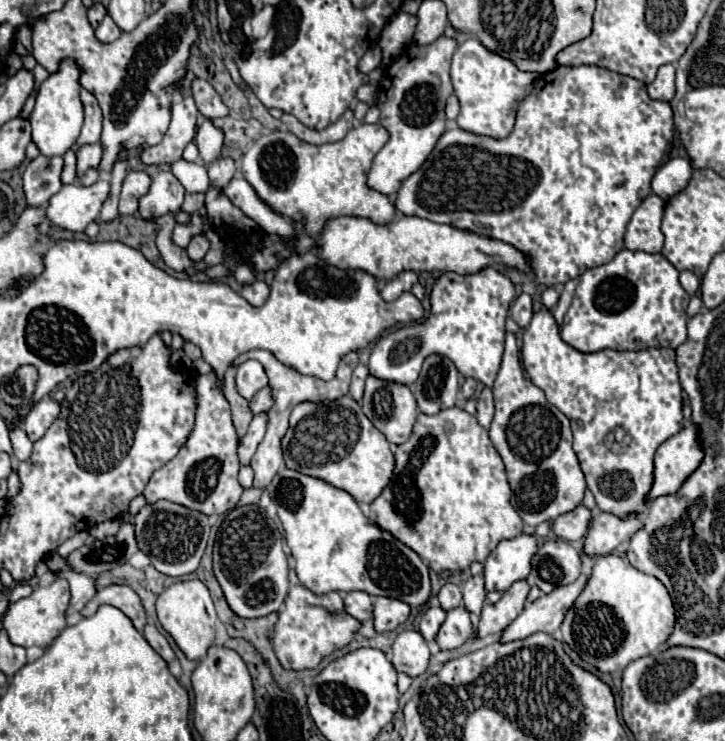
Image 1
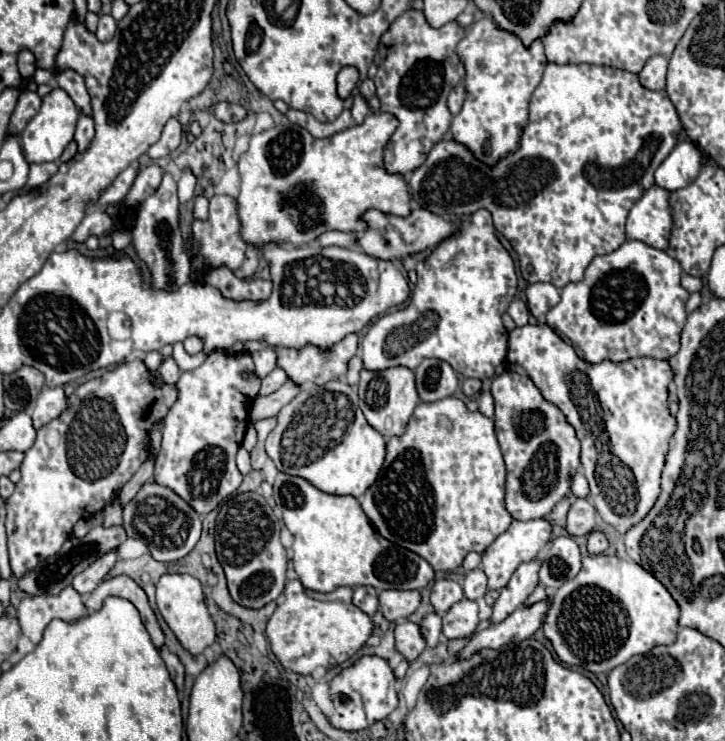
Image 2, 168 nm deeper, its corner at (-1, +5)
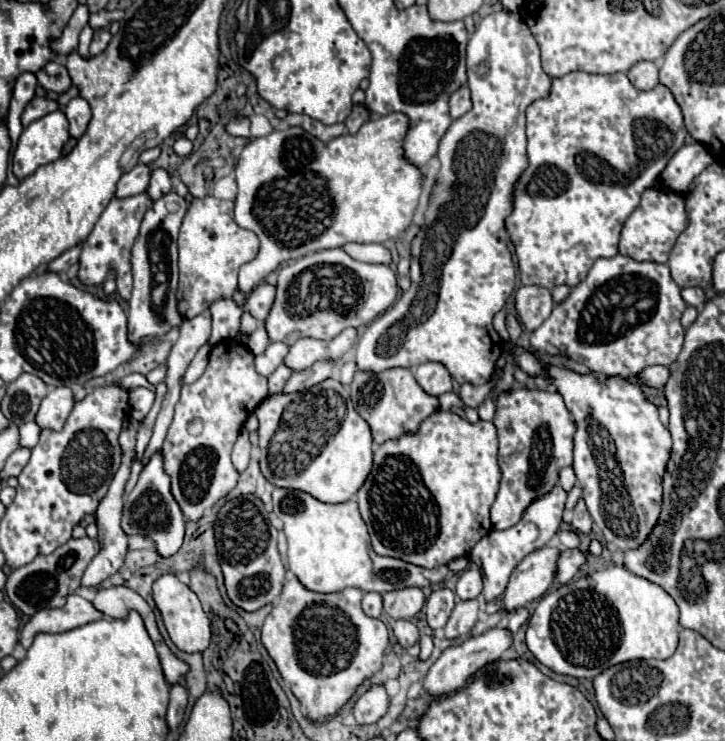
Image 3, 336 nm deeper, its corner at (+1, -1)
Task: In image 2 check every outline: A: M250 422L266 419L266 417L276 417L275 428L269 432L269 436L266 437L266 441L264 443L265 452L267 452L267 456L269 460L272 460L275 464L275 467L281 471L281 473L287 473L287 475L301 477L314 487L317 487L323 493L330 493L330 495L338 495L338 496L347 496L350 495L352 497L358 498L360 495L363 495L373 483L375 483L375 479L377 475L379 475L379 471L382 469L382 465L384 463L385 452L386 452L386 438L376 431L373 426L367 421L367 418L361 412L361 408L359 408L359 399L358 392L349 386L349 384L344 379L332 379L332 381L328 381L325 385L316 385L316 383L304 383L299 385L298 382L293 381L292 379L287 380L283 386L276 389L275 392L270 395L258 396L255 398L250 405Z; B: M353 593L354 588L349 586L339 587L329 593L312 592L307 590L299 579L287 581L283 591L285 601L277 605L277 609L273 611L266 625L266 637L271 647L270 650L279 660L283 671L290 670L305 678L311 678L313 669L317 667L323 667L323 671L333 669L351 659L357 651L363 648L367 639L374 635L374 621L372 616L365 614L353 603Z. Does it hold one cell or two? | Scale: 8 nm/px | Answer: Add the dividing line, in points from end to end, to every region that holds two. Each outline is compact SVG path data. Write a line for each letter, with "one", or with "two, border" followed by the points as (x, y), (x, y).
A: two, border (302, 385), (300, 391), (276, 416)
B: one

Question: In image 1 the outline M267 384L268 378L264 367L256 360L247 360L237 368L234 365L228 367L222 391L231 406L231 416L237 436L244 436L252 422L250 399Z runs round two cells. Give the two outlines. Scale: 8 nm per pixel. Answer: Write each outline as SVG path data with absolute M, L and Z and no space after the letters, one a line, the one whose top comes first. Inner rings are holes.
M247 360L235 369L235 382L240 396L250 401L259 390L268 384L267 374L262 364L256 360Z
M234 365L228 367L228 371L225 374L225 386L222 391L226 397L226 401L231 406L231 416L237 436L242 437L248 431L253 415L251 414L251 410L249 410L249 401L245 400L238 393L235 382L235 369Z

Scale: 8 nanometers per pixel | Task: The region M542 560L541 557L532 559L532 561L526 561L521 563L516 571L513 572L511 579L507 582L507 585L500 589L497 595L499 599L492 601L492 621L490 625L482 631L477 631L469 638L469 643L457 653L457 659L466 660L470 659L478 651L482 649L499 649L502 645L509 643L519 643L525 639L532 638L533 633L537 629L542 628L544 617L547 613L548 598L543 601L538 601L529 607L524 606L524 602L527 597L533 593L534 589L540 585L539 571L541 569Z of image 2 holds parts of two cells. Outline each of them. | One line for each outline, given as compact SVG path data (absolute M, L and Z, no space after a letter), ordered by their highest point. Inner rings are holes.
M541 557L521 563L513 572L507 585L500 589L497 595L499 599L492 601L492 623L500 623L517 608L524 606L527 597L540 585L539 571L541 569Z
M548 598L529 607L517 608L500 623L491 622L486 629L477 631L469 638L469 643L457 653L457 659L470 659L482 649L499 649L502 645L532 638L533 633L542 628L547 608Z

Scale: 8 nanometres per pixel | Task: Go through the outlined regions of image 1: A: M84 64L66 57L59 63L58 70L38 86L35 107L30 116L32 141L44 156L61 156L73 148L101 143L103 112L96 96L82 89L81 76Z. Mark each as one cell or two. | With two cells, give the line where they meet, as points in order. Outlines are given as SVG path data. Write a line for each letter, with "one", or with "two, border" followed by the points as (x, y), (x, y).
A: two, border (82, 89), (80, 91), (80, 98), (83, 104), (84, 118), (74, 142), (75, 147)

